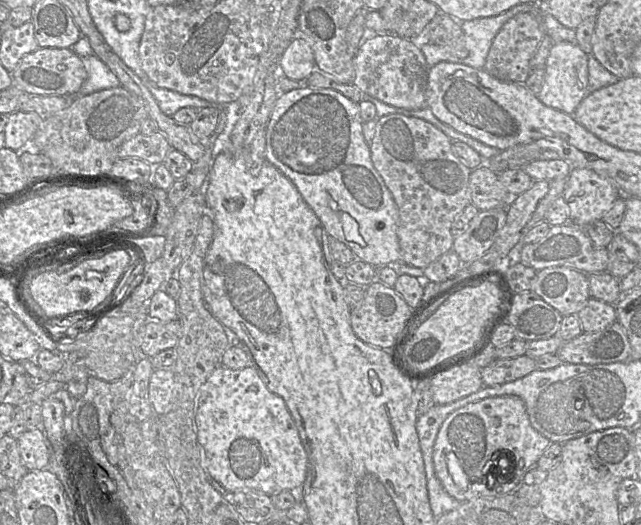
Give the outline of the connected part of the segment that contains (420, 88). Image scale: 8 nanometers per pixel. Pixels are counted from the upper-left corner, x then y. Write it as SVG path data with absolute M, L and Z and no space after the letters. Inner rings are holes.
M391 33L378 34L362 40L354 59L355 78L352 83L367 94L387 105L417 110L426 105L429 66L421 52L419 41L410 41Z

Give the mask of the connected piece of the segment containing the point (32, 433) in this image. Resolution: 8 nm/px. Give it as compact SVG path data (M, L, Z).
M27 430L20 435L17 443L21 459L28 471L48 467L51 447L43 430Z

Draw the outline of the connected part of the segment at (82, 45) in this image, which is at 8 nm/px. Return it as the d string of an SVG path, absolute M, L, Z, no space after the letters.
M81 36L71 49L82 58L87 71L87 78L75 96L85 96L121 85L117 76L94 54L86 37Z

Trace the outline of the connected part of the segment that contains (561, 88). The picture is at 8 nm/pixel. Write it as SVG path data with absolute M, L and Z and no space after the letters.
M569 42L554 43L545 64L545 77L539 100L546 106L573 115L576 108L587 95L588 55L578 44Z

